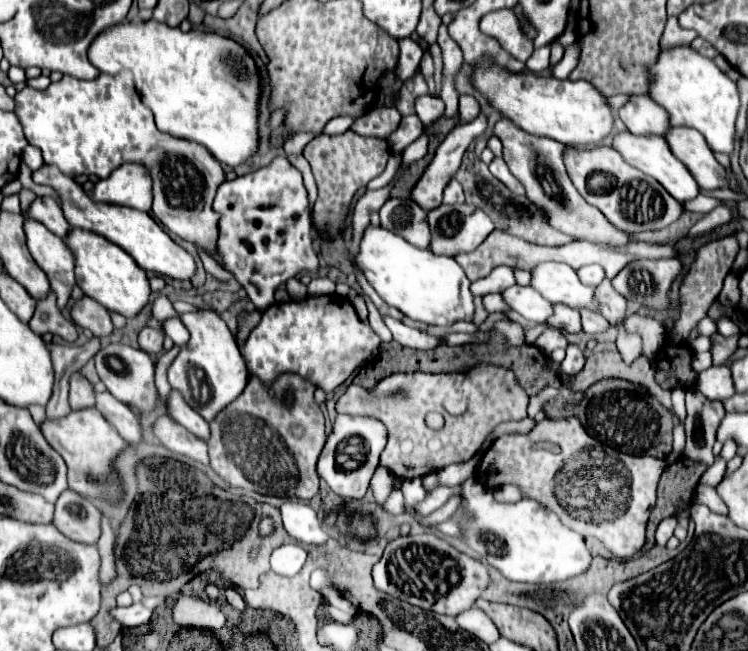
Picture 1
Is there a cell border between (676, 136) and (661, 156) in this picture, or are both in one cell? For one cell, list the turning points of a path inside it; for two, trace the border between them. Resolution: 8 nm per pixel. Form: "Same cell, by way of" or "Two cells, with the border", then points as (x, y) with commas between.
Two cells, with the border (664, 137), (672, 154), (688, 168), (690, 174), (694, 176), (694, 180), (698, 183), (699, 188)

